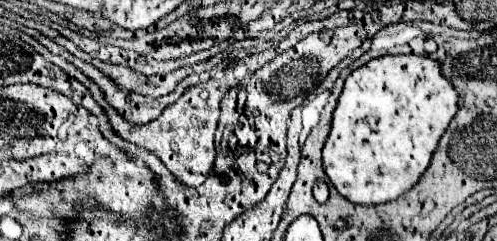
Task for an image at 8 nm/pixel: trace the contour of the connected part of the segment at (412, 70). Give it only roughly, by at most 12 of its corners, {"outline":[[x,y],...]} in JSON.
{"outline":[[439,61],[343,85],[323,171],[351,203],[405,195],[459,111]]}

